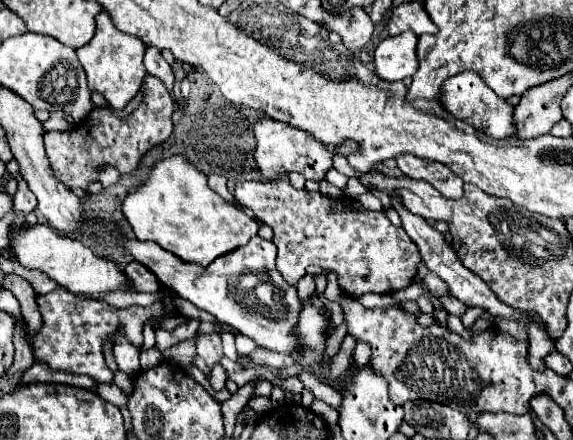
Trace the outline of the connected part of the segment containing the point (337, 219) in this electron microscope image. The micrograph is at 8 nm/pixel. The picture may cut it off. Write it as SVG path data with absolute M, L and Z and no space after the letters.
M288 178L266 180L266 182L238 182L236 184L236 200L256 212L256 216L268 224L274 232L272 242L276 242L278 258L276 268L284 276L284 280L292 286L306 274L308 266L322 266L322 270L332 270L338 276L338 286L346 296L360 298L366 292L390 294L400 288L412 284L416 266L422 260L420 252L416 252L416 244L408 240L404 228L396 228L384 212L366 210L360 202L352 202L352 198L328 198L320 192L296 190Z

